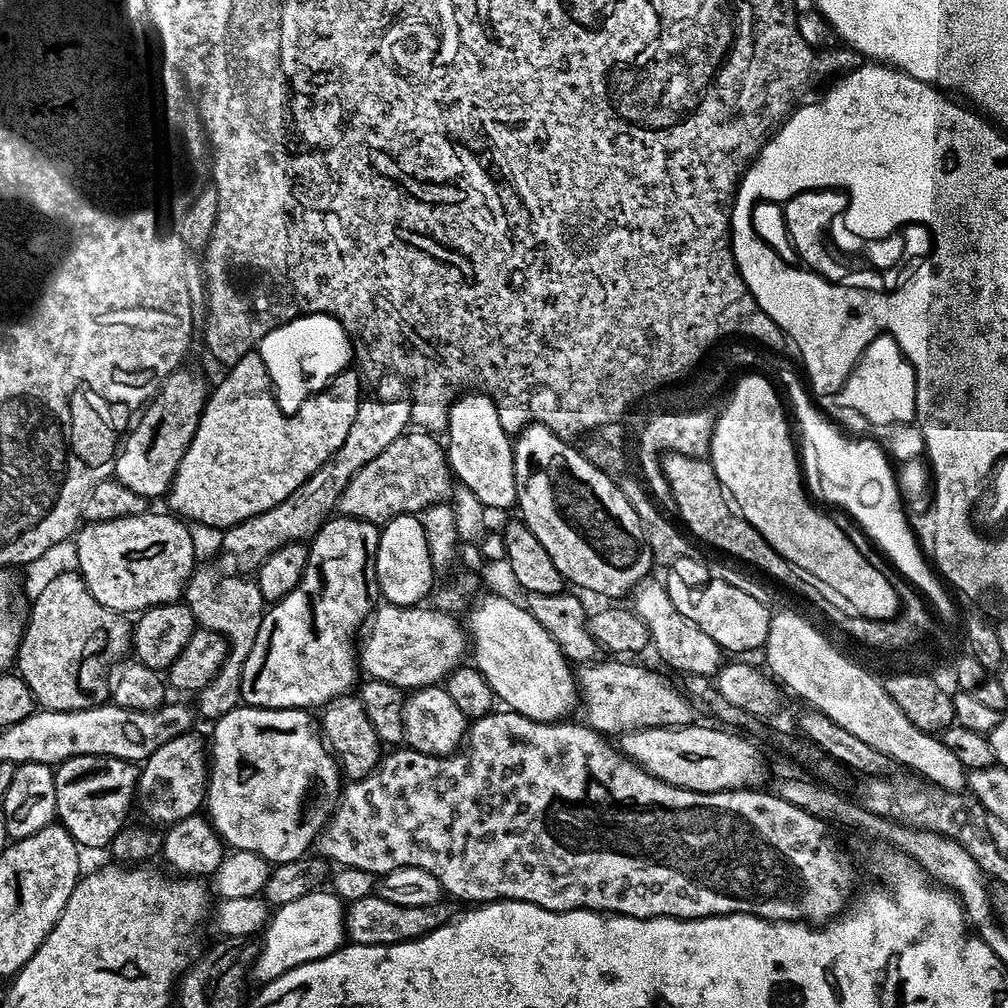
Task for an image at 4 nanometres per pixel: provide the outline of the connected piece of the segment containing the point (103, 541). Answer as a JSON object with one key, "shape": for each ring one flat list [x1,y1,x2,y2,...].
{"shape":[[149,510,140,516,127,516,93,524,85,523,84,529,81,527,75,533,78,571,86,582,90,594,94,594,94,598,98,598,102,606,121,614,140,614,147,608,158,607,159,604,175,604,183,597,188,580,198,567,198,561,188,533,189,525,175,515,167,515,163,516,160,512]]}

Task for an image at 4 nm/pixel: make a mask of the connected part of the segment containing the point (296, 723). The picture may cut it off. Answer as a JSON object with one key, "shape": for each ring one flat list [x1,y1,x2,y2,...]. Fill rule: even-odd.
{"shape":[[241,706,230,710,230,714,220,717,211,725,212,744,210,740,210,767,208,770,208,783,206,785,206,816,211,821,217,835,229,849,238,851,252,851,268,860,272,866,302,860,309,855,310,849,315,845,320,829,324,826,326,814,331,813,341,791,342,773,327,744,324,743,318,724,312,720,303,708,250,708]]}

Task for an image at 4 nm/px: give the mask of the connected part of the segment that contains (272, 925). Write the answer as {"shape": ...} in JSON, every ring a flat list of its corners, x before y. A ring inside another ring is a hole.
{"shape":[[317,890,310,894,302,894,294,902,279,905,269,915,260,940,260,953,254,956,250,964,250,976,263,986,286,974,286,970,294,970,294,966,302,966,306,962,314,962,326,958,343,948,346,943,344,931,345,901,331,890]]}

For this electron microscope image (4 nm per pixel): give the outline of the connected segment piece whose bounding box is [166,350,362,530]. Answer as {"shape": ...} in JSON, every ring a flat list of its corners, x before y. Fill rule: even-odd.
{"shape":[[259,351,248,352,224,377,220,385,211,389,204,409,200,411,200,424,194,438,178,466,168,487,166,501,173,513,185,521,204,523,227,530,246,518,254,518,290,498,298,486,302,486,332,458,332,455,346,442,346,434,354,423,354,414,362,399,359,371,345,370,333,377,331,384,314,393,296,413,288,415,279,408,273,392,270,374,260,357]]}

